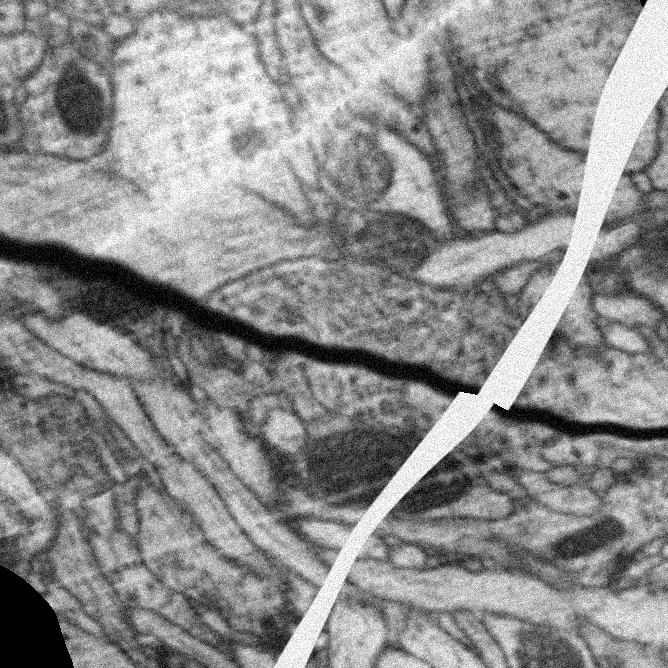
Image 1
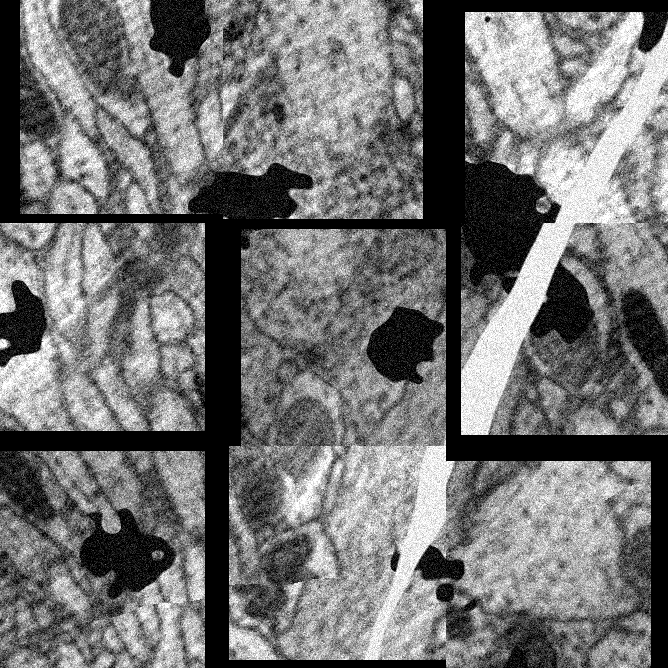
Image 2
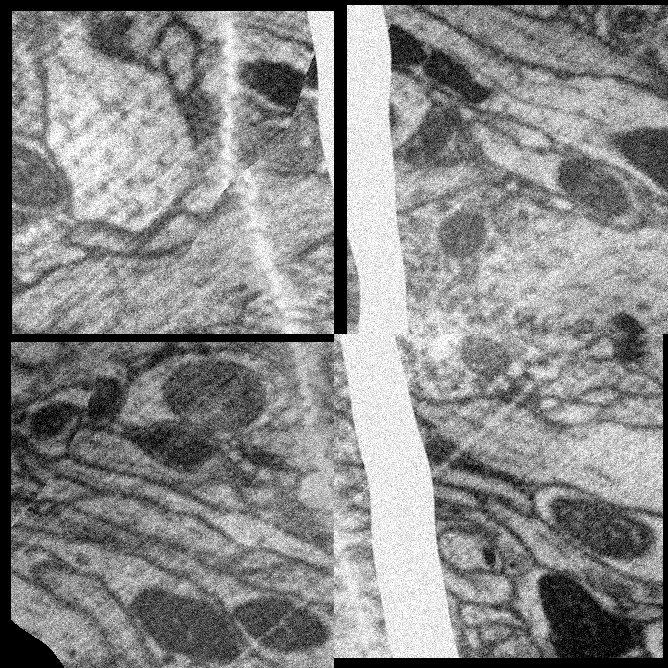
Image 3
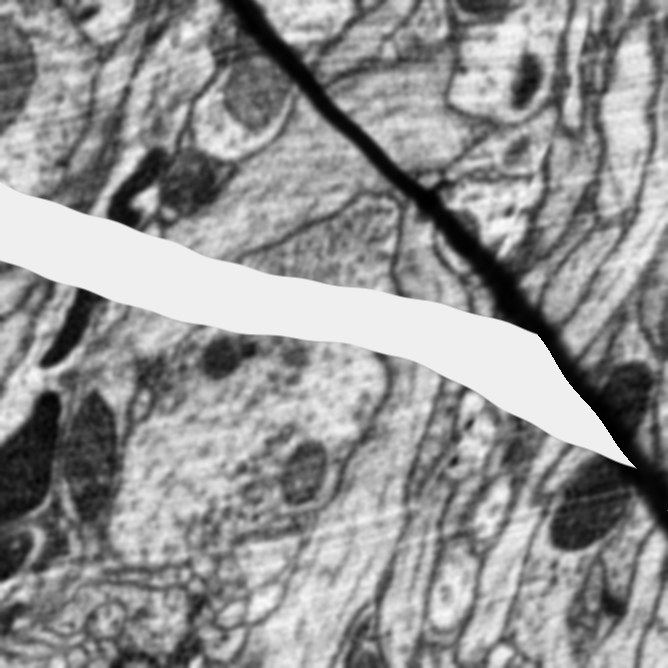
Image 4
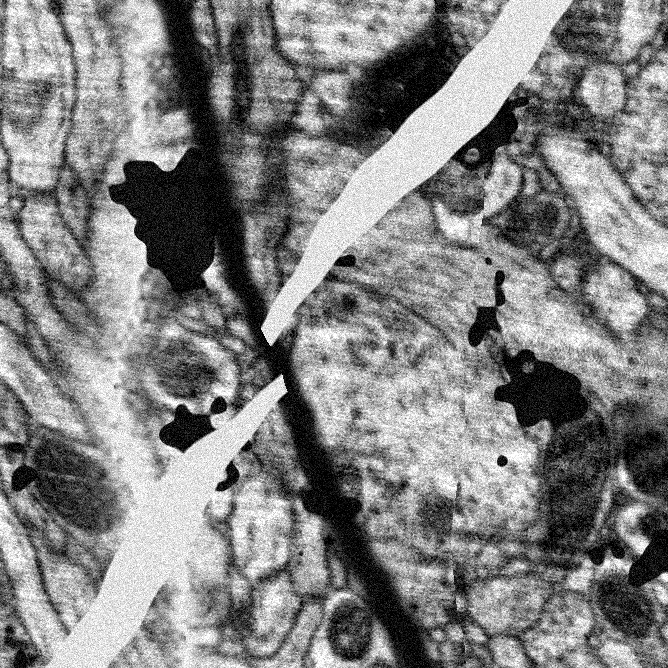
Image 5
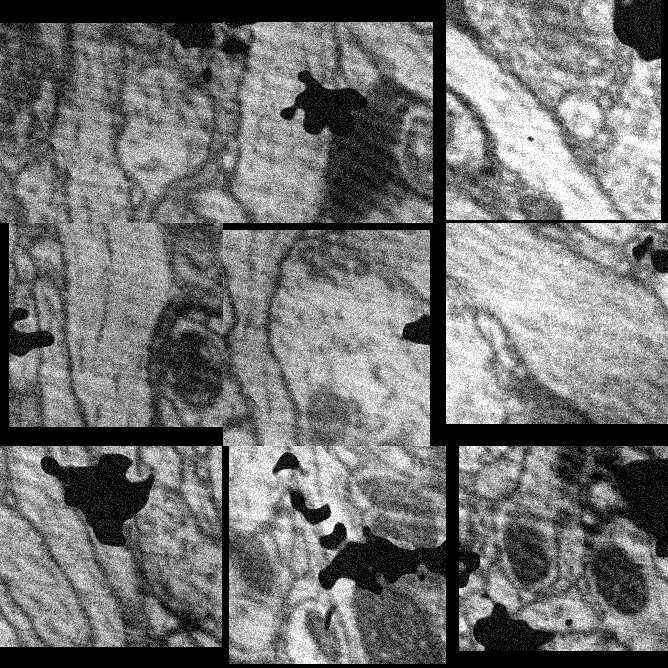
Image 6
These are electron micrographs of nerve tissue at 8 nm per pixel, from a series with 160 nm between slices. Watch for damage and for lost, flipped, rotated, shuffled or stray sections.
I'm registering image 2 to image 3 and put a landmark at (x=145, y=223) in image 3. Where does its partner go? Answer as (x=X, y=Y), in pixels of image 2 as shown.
(x=509, y=508)

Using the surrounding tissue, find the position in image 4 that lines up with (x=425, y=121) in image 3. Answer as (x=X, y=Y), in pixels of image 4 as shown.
(x=206, y=175)

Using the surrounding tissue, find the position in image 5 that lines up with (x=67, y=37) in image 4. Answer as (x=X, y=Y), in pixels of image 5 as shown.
(x=645, y=79)

